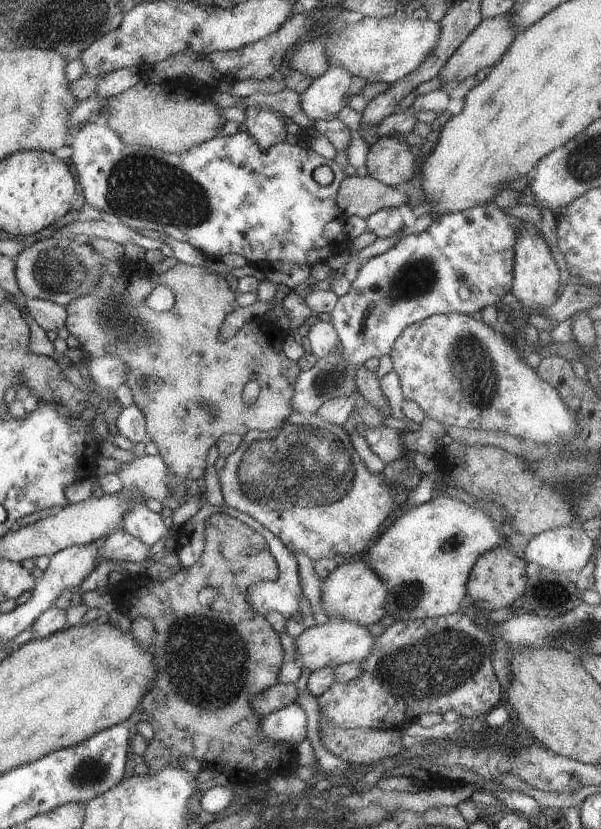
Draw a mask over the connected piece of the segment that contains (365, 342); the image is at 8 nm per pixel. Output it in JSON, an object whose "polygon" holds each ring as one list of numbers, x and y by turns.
{"polygon":[[489,203,483,206,474,206,473,208,464,211,446,214,436,218,436,220,429,224,428,228,426,227,424,232,406,236,406,238,402,238,396,246,393,246,384,254,380,254,380,256,376,256,365,261,358,272,358,276,356,276,356,279,351,283,350,291,338,298,338,303,330,312,332,316,331,324,337,331,337,336,342,347,342,354,344,354,344,360,346,360,350,366,354,366,354,368,358,369,370,358,382,358,385,354,390,353,394,342,408,326,411,326,416,322,422,322,422,320,425,320,426,318,450,313,466,315,475,314,478,313,478,310,483,310,488,305,501,307,501,301,503,300,504,295,508,294,512,289,516,224,520,226,520,219,510,216,510,214,506,214,506,212,501,210,501,208,499,208,495,203]]}

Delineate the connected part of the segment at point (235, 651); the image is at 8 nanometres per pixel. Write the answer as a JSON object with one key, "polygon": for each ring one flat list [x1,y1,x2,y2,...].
{"polygon":[[214,513,205,520,205,536,206,544,204,552,200,559,190,567,180,567,179,570,170,576,164,582,150,582,144,584,142,590,138,590,142,594,140,600,126,600,126,614,132,622,136,616,144,616,148,620,152,620,156,634,154,634,154,646,150,647,150,652,154,656,154,664,156,664,156,678,154,678,154,686,152,690,142,698,140,704,136,708,136,714,140,717,140,721,148,722,153,727,154,738,149,742,146,752,144,752,143,769,149,774,160,772,164,766,181,767,180,758,196,758,196,760,205,764,205,767,215,768,227,766,228,770,238,770,238,774,246,774,246,778,270,778,271,775,286,775,294,766,296,766,296,748,294,742,275,742,272,738,267,738,260,732,260,714,256,714,250,706,252,698,272,686,278,684,278,674,280,673,283,662,287,659,284,653,280,636,276,633,272,626,268,623,265,616,254,612,248,602,246,592,252,584,263,581,266,577,275,577,278,573,276,560,268,550,266,540,262,534,258,534,256,530,251,530,246,524,231,518,223,513]]}

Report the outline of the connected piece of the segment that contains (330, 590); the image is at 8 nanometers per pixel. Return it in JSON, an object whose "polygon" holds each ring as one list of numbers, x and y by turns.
{"polygon":[[361,559,351,560,349,564,339,565,336,570,322,580,322,610,328,617,340,616,342,620,360,622,362,626,370,626,384,620,388,588,386,582]]}

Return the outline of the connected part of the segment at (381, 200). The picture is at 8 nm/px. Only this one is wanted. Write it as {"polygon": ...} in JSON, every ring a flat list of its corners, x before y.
{"polygon":[[363,172,345,177,336,198,343,217,360,216,364,219,383,209,400,208,408,202,408,194,398,187,384,185]]}

